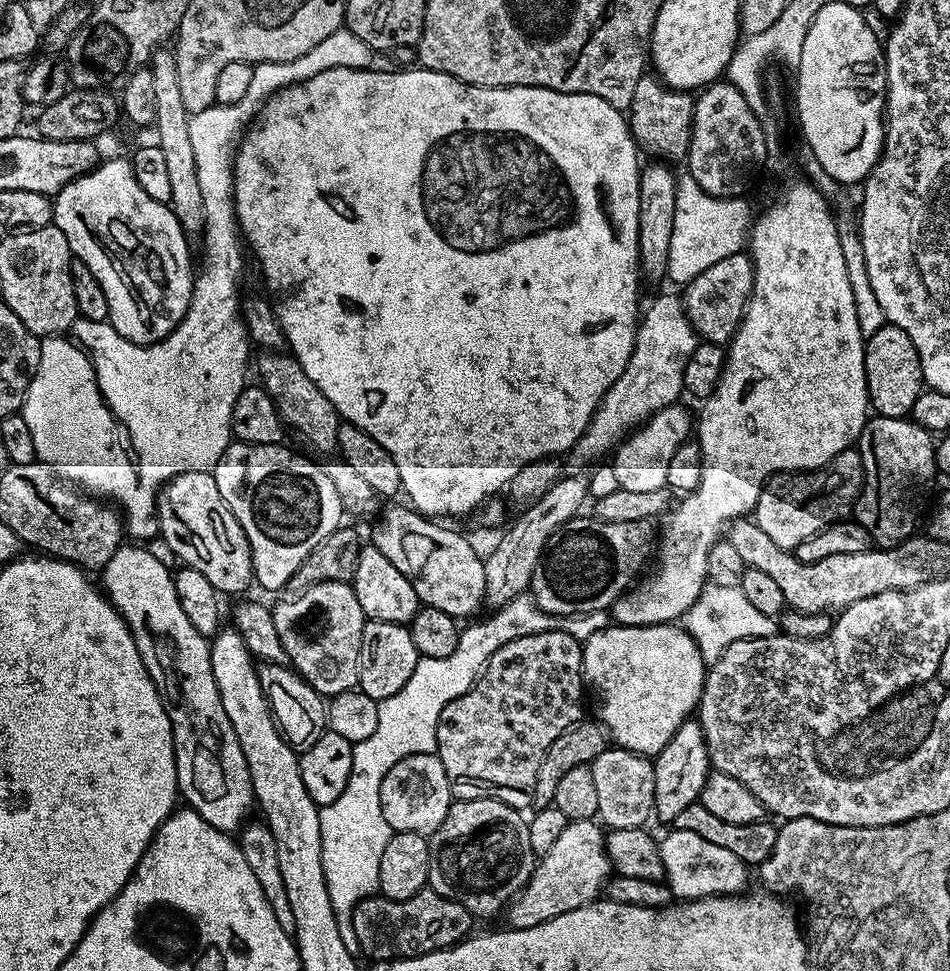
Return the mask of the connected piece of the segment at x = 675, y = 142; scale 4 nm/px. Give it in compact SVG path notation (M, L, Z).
M646 74L634 86L632 107L626 119L632 129L632 137L636 139L637 149L649 152L649 157L659 158L664 162L683 161L688 154L692 141L692 119L696 105L692 92L683 92L671 88L655 74Z

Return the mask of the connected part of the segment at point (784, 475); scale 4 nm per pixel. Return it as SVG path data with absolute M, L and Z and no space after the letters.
M855 447L846 449L813 472L781 472L768 479L754 509L754 519L774 546L795 550L826 526L853 515L864 488L864 467Z

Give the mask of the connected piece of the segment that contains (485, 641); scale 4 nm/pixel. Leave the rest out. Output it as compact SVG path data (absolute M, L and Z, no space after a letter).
M524 603L515 605L517 613L500 610L493 615L496 616L493 620L465 627L458 638L458 650L454 650L450 658L420 657L414 666L414 674L410 674L410 682L406 682L398 694L390 694L390 698L379 701L378 726L374 734L365 741L353 743L350 782L346 782L346 790L342 790L334 802L320 808L322 870L326 874L326 890L330 890L330 906L334 906L334 914L338 918L342 942L346 942L346 950L354 954L360 952L360 947L355 937L352 915L358 902L377 895L382 850L386 850L386 842L390 842L393 833L382 814L382 778L386 778L386 774L390 774L390 770L402 762L402 758L412 756L415 752L433 751L442 710L454 702L454 698L472 688L488 665L489 658L505 640L551 632L557 627L557 617L546 615L531 603Z

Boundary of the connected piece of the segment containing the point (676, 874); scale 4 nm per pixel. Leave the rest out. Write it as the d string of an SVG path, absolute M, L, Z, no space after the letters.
M673 827L668 837L660 840L660 853L662 854L662 866L664 867L664 880L669 890L672 891L673 897L683 898L684 900L700 900L704 896L735 896L745 891L744 883L748 880L749 869L743 860L738 858L738 854L730 854L730 850L725 850L722 846L714 846L714 842L706 842L706 838L701 838L699 834L694 834L691 830L678 830Z

